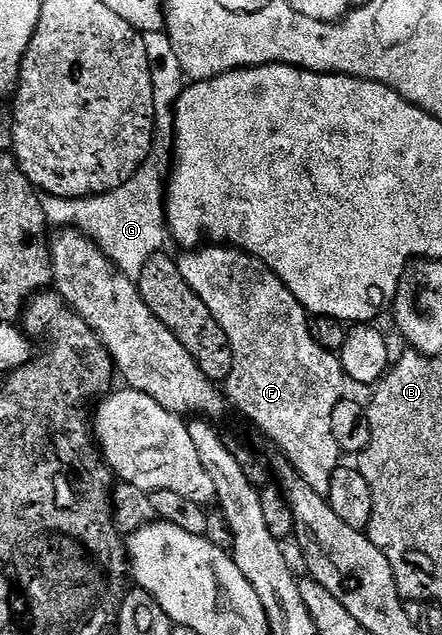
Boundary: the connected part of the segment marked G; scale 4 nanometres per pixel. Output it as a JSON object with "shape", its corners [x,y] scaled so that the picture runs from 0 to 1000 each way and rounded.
{"shape":[[[373,49],[328,52],[321,65],[335,85],[348,143],[348,230],[339,244],[290,287],[233,309],[190,309],[181,315],[147,315],[140,309],[93,310],[106,354],[131,362],[186,365],[299,443],[310,443],[335,406],[369,395],[378,389],[376,378],[380,384],[376,293],[389,269],[389,241],[398,233],[394,173],[416,137],[412,106]]]}

